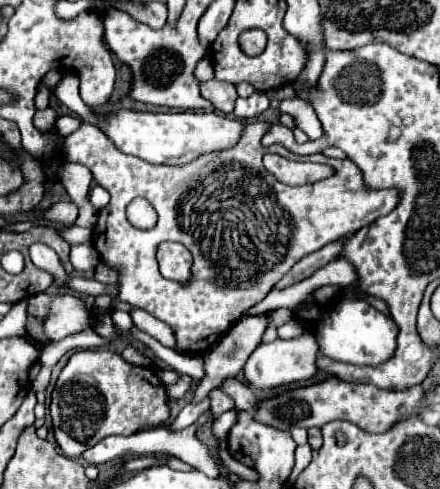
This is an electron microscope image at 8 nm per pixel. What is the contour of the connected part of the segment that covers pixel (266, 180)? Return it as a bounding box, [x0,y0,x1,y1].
[62,121,400,353]

